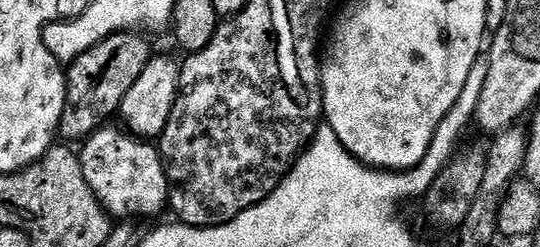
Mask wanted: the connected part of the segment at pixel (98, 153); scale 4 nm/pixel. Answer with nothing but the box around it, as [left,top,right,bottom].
[80,126,172,218]

